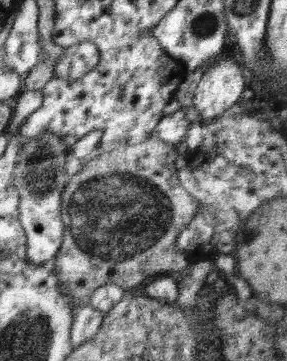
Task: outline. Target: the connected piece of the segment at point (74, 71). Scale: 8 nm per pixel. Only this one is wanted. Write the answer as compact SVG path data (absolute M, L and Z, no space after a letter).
M93 41L73 43L53 61L53 76L69 82L99 67L99 48Z

